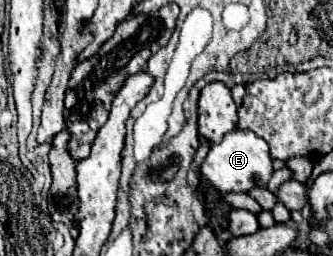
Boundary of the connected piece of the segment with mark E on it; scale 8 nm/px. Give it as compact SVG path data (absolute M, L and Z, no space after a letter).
M236 127L230 133L226 133L220 143L210 145L210 153L202 163L200 171L208 181L212 181L212 185L218 191L230 193L230 191L248 191L252 187L266 187L274 173L274 167L268 143L256 133Z

